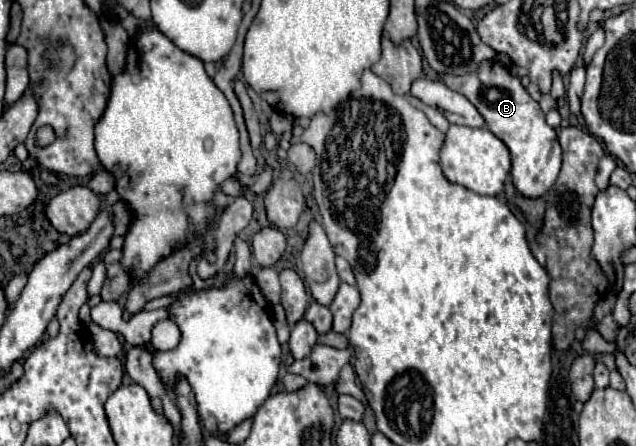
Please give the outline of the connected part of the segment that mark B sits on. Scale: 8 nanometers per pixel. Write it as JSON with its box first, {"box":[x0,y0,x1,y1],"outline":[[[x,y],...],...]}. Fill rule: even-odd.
{"box":[439,60,561,198],"outline":[[[495,60],[481,62],[481,70],[477,70],[477,74],[439,74],[439,80],[451,90],[463,94],[479,110],[485,126],[505,142],[513,160],[511,176],[515,188],[529,198],[543,196],[557,180],[557,174],[561,170],[561,146],[555,130],[545,122],[545,112],[527,94],[521,80]]]}

